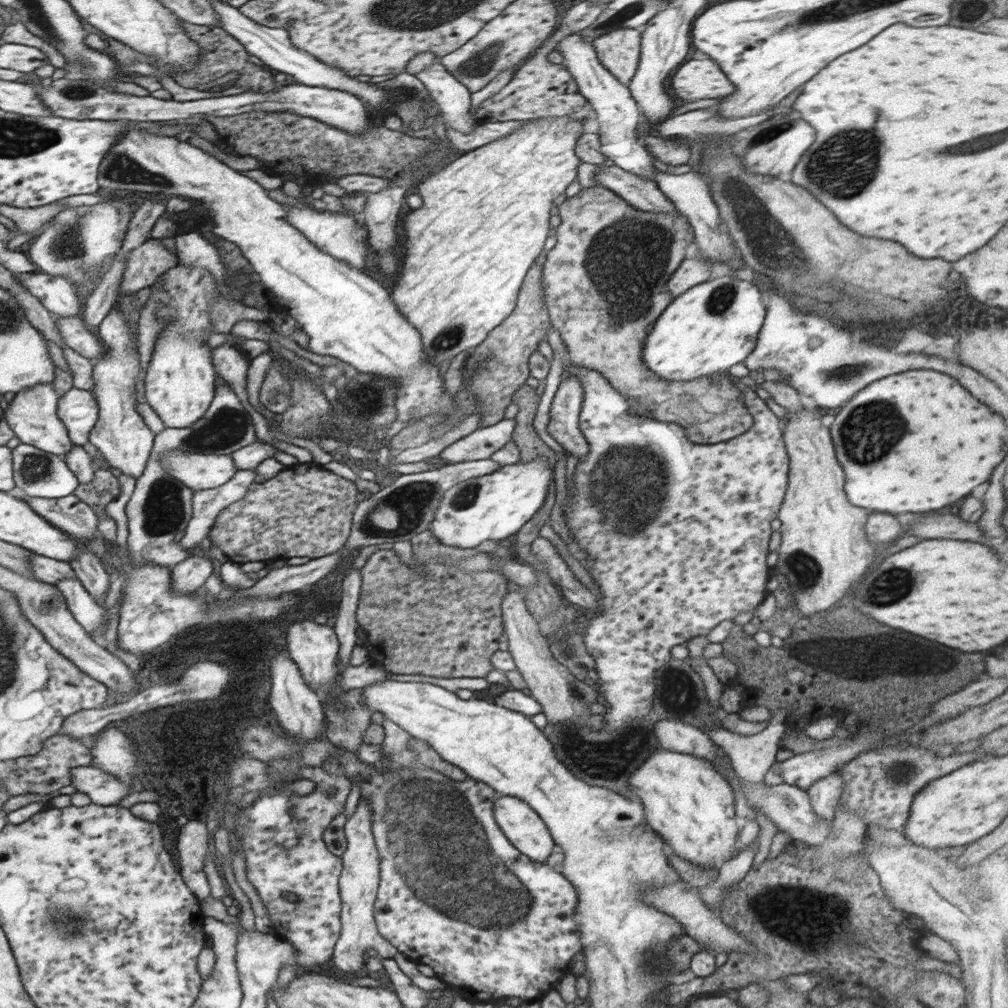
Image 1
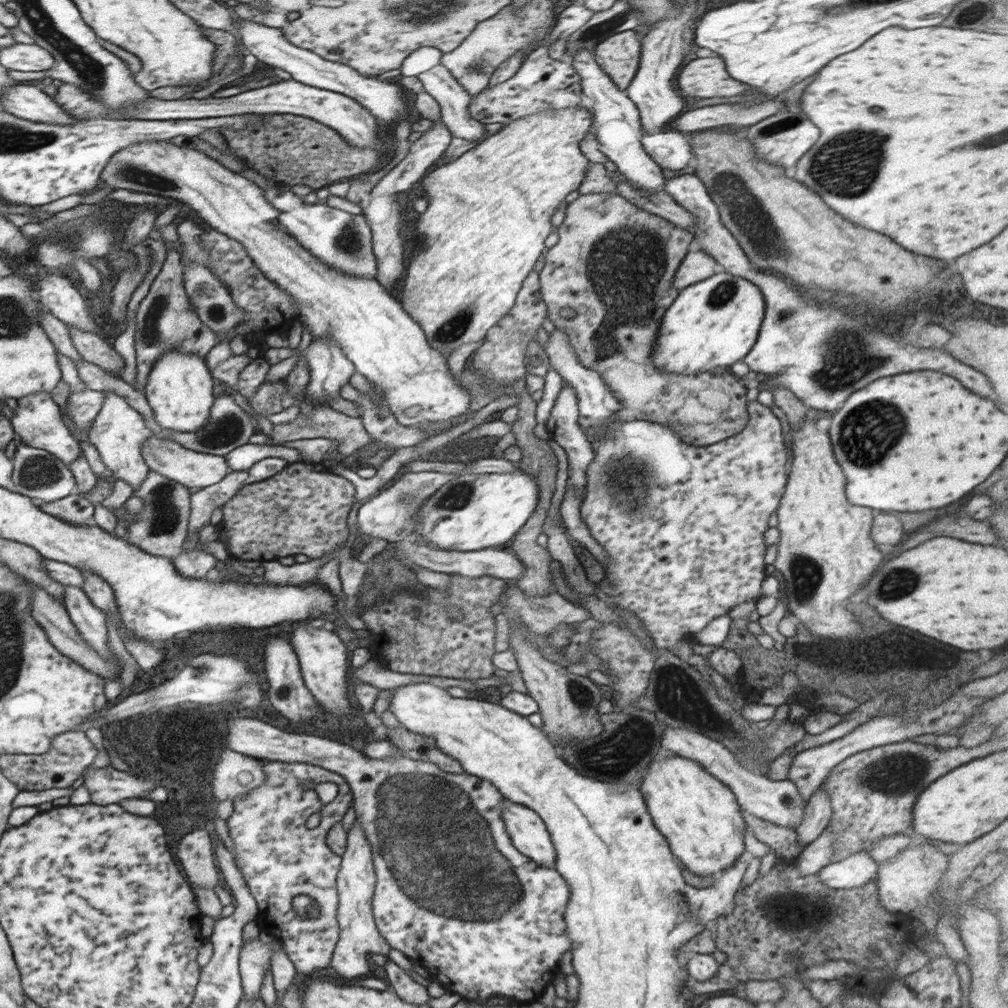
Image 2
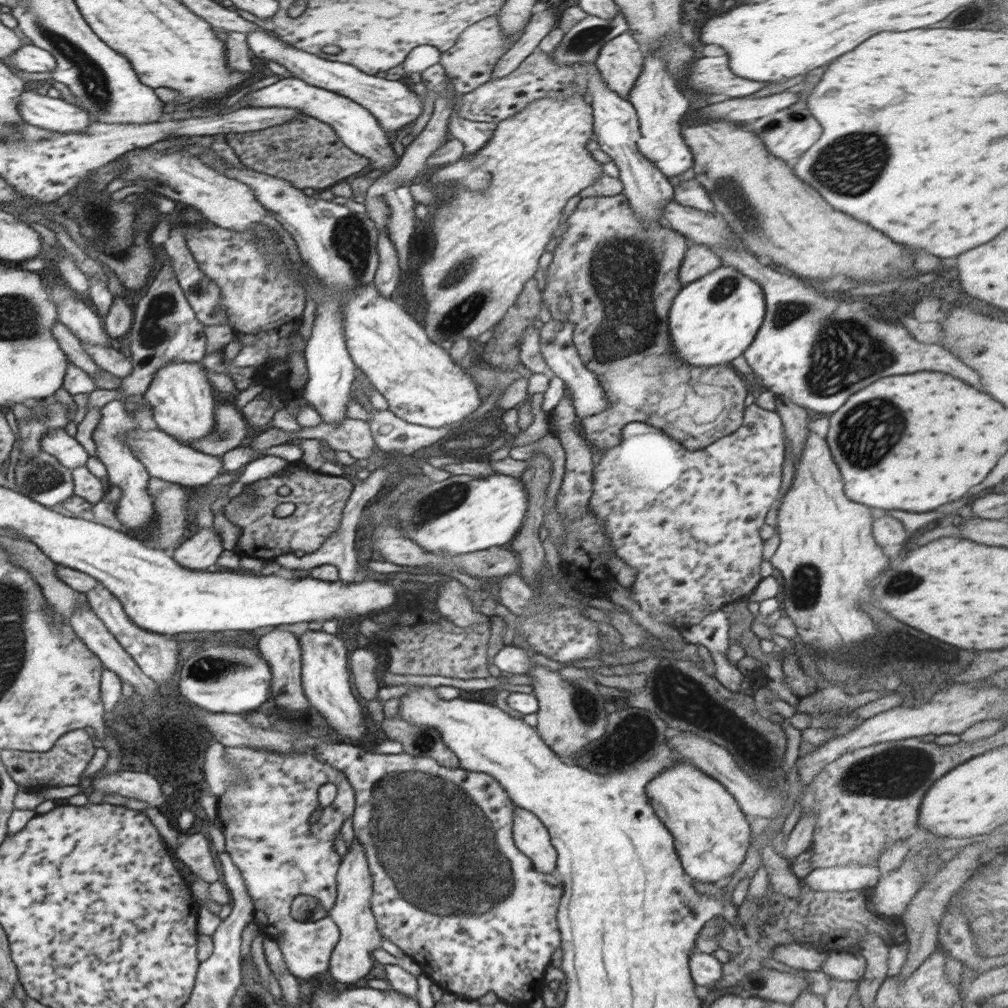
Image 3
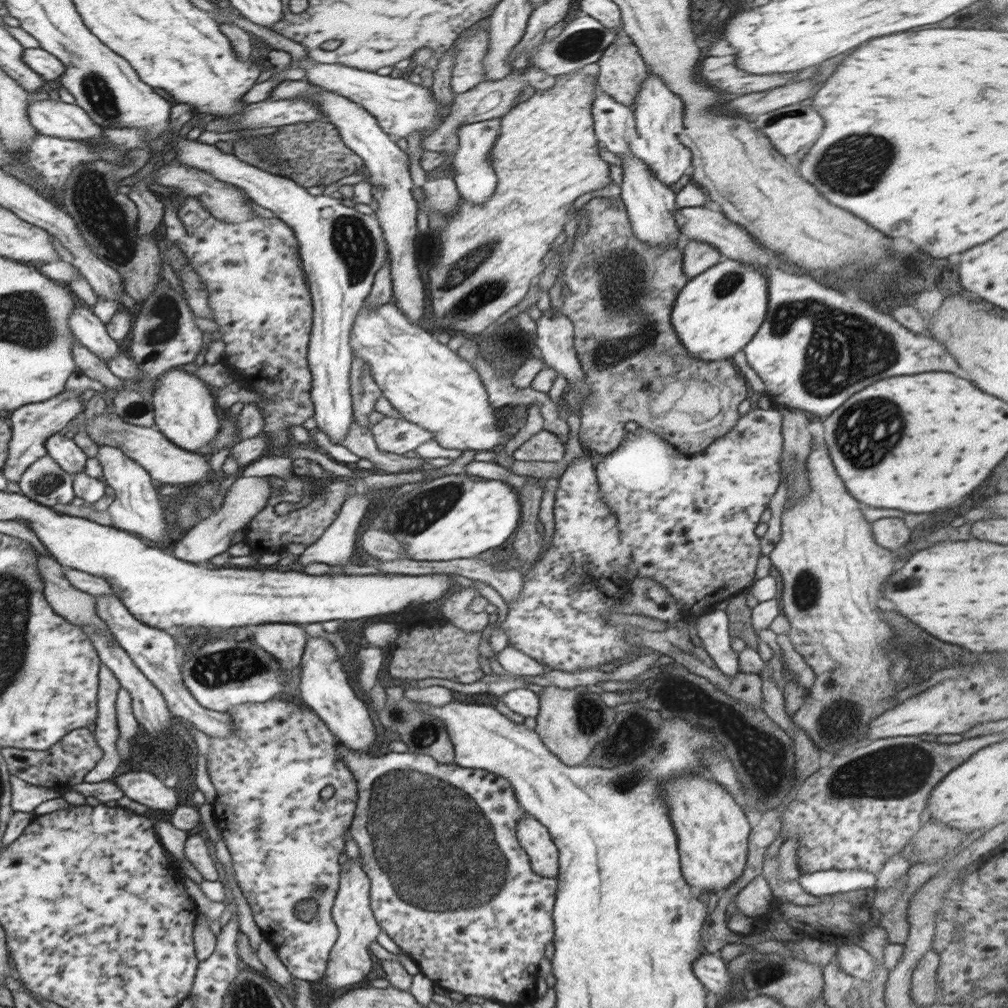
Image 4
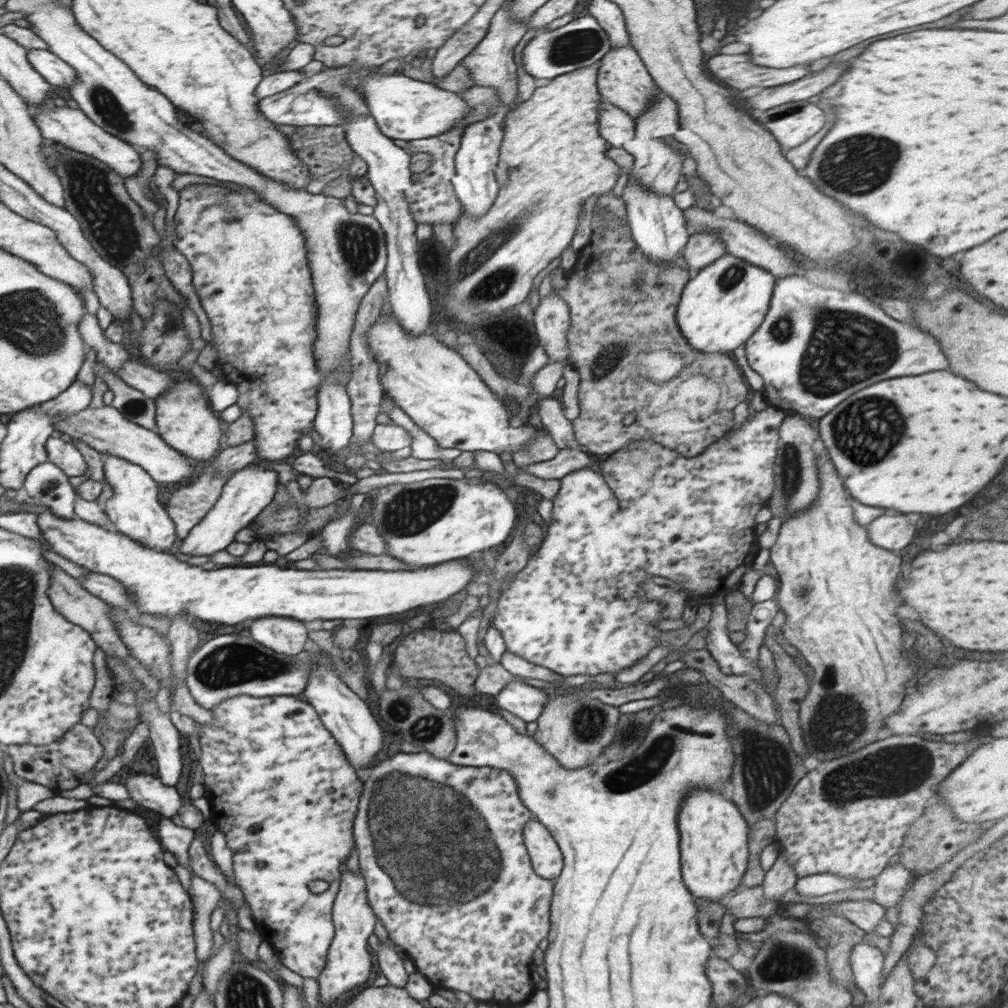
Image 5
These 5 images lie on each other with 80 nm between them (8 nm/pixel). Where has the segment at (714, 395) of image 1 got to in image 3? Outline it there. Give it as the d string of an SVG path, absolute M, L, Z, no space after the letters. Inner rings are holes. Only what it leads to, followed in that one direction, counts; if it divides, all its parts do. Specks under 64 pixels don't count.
M624 193L614 196L592 196L581 199L573 213L567 218L567 223L569 227L566 232L561 234L558 246L552 251L552 261L545 269L546 287L543 289L542 295L543 302L547 305L553 319L573 324L574 330L576 330L573 333L573 344L575 345L576 351L586 368L590 372L594 372L596 378L601 382L605 396L608 399L608 409L604 413L593 414L592 416L587 416L579 420L583 427L582 435L589 442L590 446L597 447L598 450L602 451L616 446L622 438L621 430L623 426L631 422L654 424L654 428L662 429L662 432L666 432L666 436L674 436L674 440L681 442L686 448L708 448L706 444L714 444L714 441L718 440L719 437L732 434L736 429L740 428L743 422L743 415L745 414L744 401L749 392L748 388L746 388L746 382L738 376L733 366L730 364L712 367L692 367L690 364L680 362L680 359L676 357L676 353L672 351L672 341L669 339L668 313L675 296L683 287L679 281L679 268L689 248L688 238L672 229L666 223L658 221L650 223L649 227L643 227L643 224L639 222L639 218L635 215L634 209L631 207ZM574 280L582 280L582 288L570 288L570 284ZM574 290L576 292L582 290L582 314L580 314L582 320L578 320L578 318L574 318L574 314L570 314L570 305L566 303L566 298L572 298L572 300L568 300L567 302L572 302L571 306L576 304L574 296L570 296L570 292L576 294Z

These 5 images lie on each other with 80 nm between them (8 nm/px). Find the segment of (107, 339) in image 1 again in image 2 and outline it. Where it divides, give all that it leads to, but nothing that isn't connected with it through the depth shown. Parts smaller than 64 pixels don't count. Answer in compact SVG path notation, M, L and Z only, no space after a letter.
M112 390L104 391L104 404L88 431L89 442L93 444L102 462L113 472L113 480L123 480L129 484L133 492L146 480L149 468L143 457L143 446L153 435L145 419L133 410L122 396Z

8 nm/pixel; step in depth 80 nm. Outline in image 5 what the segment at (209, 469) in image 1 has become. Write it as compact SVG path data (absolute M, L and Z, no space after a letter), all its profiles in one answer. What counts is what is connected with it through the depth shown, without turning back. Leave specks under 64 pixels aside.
M111 405L94 409L87 407L81 412L55 422L55 428L64 434L69 434L72 439L80 439L102 454L111 454L137 464L160 485L186 482L186 478L196 474L196 462L166 444L156 430L130 422Z

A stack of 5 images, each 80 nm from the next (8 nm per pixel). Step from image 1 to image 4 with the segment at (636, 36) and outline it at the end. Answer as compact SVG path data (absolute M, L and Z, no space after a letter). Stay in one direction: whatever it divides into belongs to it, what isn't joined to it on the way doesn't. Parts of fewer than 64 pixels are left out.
M626 34L616 36L597 60L600 68L596 83L602 92L635 110L635 98L649 73L637 46Z

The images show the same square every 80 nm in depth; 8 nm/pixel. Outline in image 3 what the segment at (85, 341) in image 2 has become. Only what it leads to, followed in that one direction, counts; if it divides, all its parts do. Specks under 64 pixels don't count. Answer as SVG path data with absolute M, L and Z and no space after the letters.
M86 342L82 343L82 347L88 355L92 356L92 361L102 371L114 375L119 380L130 376L134 370L131 358L126 358L120 351L102 348L102 346L96 346L96 344L86 344Z

